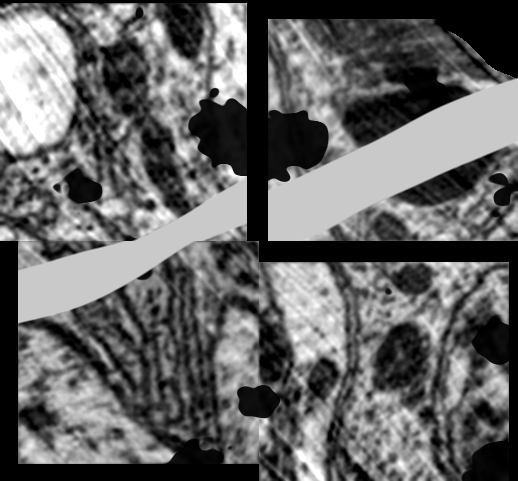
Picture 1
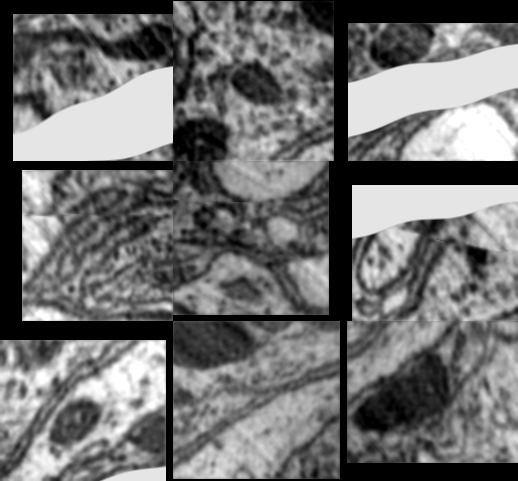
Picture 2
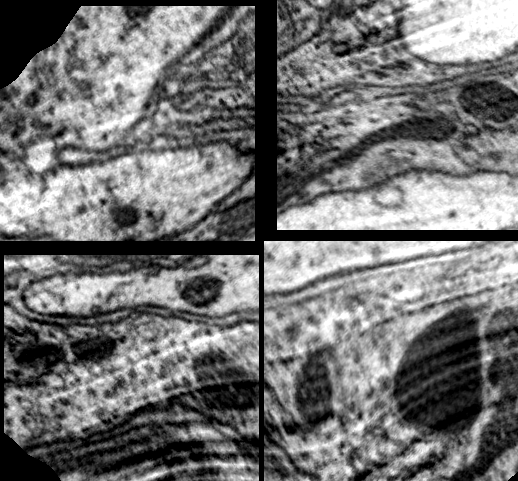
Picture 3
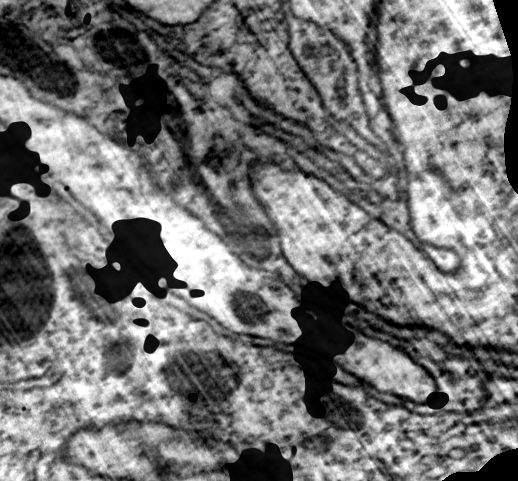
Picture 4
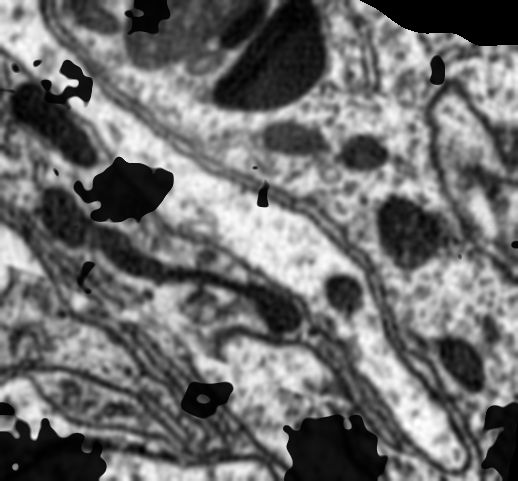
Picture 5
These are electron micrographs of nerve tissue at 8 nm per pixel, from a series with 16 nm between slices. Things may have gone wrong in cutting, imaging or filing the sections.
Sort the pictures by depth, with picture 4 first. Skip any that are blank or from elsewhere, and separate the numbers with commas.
4, 5, 1, 2, 3

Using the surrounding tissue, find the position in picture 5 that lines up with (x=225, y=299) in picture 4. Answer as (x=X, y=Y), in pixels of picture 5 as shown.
(x=330, y=269)

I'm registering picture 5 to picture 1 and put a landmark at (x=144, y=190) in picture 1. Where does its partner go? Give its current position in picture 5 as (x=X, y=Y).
(x=134, y=286)

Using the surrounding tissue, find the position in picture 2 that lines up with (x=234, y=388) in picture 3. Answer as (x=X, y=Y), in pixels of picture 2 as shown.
(x=200, y=138)

